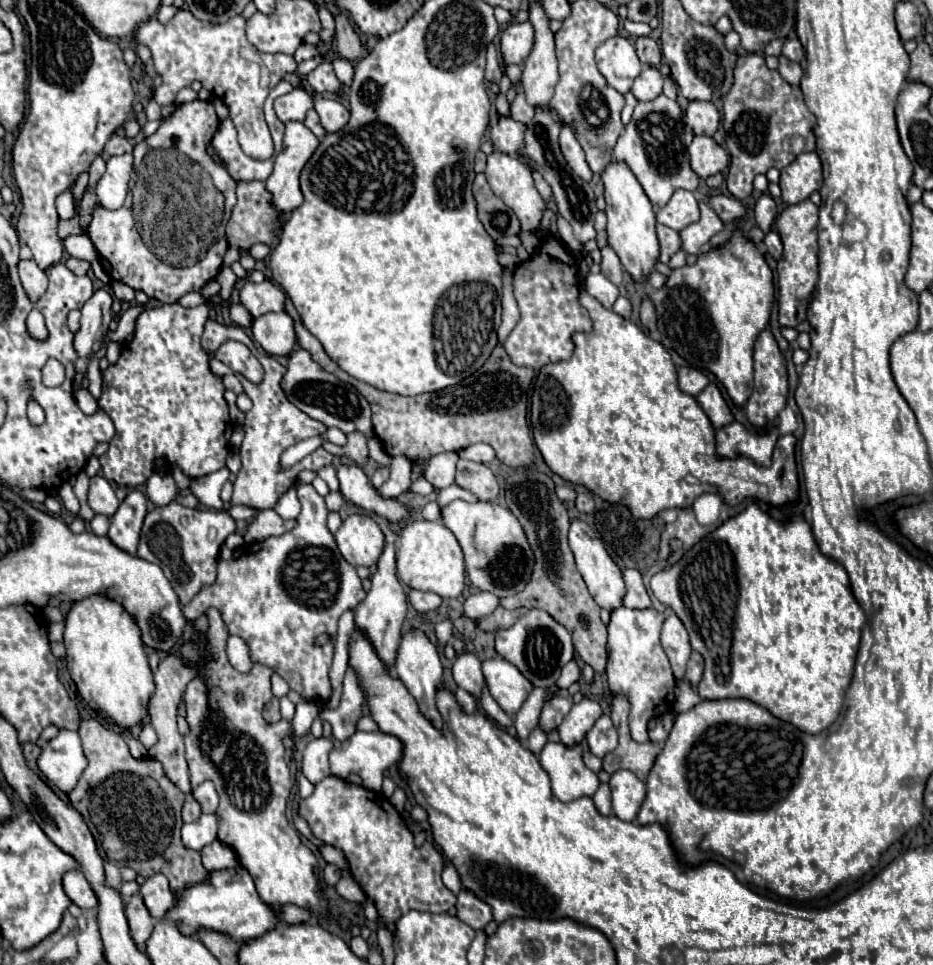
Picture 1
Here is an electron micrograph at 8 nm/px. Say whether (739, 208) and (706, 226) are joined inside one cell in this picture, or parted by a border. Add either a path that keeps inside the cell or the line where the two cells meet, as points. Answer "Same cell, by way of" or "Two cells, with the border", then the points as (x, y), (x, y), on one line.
Two cells, with the border (711, 194), (709, 199), (710, 206), (727, 227)

